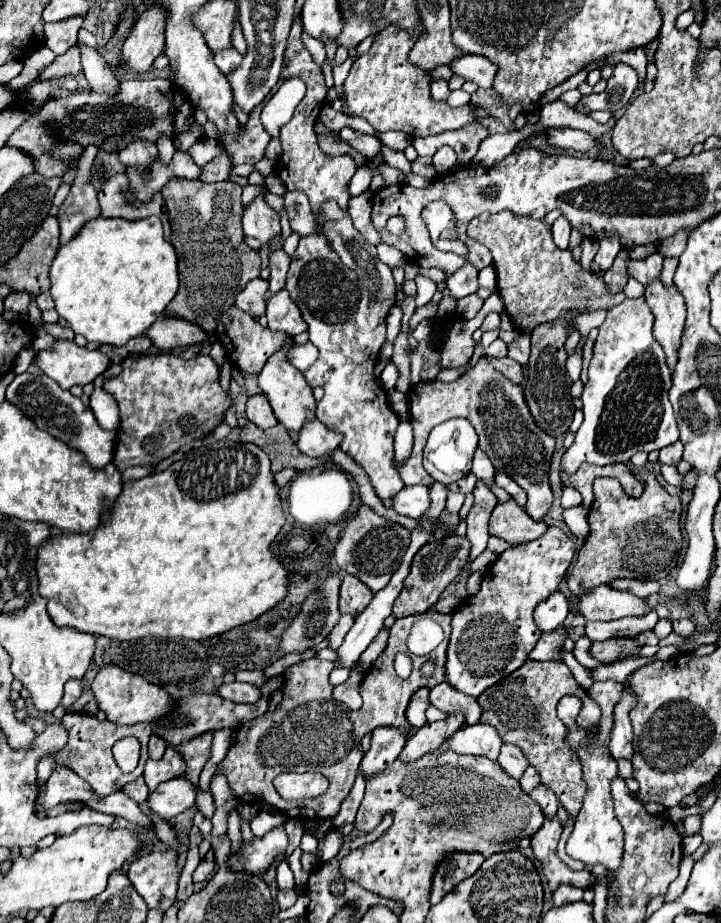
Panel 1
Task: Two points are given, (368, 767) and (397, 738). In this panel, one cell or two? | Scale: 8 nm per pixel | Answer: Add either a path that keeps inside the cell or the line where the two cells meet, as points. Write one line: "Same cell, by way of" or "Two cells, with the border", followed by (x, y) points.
Same cell, by way of (379, 759), (385, 754)

